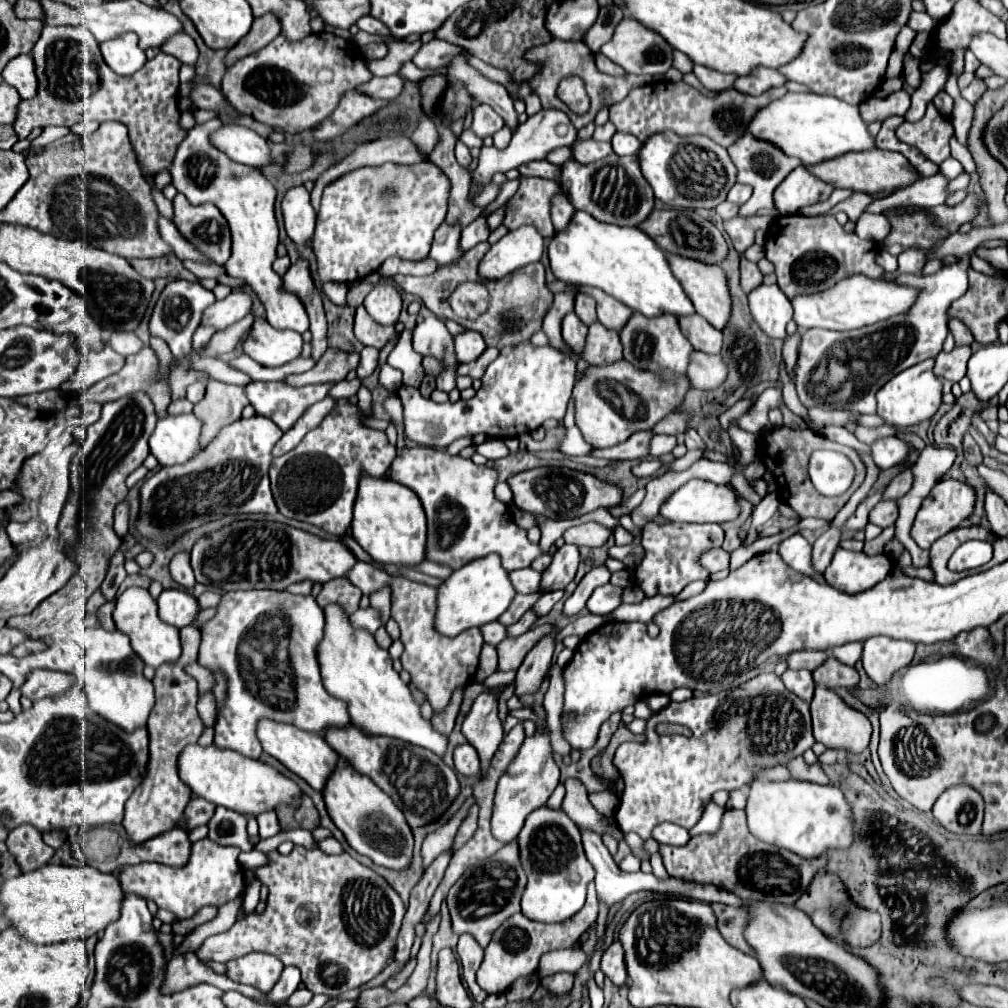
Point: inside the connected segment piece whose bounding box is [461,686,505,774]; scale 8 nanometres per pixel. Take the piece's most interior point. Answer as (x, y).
(482, 728)

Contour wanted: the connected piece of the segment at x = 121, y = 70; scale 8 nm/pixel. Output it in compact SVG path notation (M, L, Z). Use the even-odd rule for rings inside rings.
M127 34L101 44L101 54L109 68L117 74L133 74L147 62L145 52L137 46L137 36Z

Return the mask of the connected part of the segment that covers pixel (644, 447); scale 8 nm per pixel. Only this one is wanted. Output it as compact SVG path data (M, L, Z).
M651 430L635 432L627 442L611 448L599 448L593 452L593 456L607 460L643 460L649 456L649 442L653 436L655 434Z

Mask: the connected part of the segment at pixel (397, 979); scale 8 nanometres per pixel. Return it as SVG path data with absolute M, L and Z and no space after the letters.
M416 958L410 960L404 969L397 975L389 978L384 983L384 986L389 990L397 990L397 988L400 988L407 981L407 978L409 978L409 976L412 974L414 968L416 967L416 964Z

